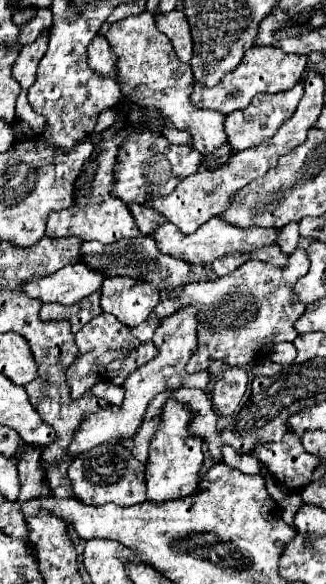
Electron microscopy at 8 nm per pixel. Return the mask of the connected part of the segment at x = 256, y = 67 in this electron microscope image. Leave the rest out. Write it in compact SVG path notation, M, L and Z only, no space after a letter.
M251 47L235 71L227 73L215 87L207 87L199 81L191 85L191 103L199 109L213 109L223 115L231 111L245 109L257 93L279 93L291 89L301 81L307 57L305 55L287 55L275 47Z

